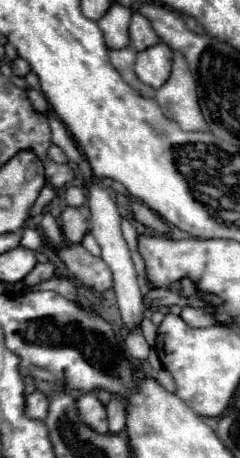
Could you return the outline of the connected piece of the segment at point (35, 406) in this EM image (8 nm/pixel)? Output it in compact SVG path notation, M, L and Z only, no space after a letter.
M32 392L26 398L26 408L24 408L26 416L32 420L46 420L48 416L48 398L42 392Z

